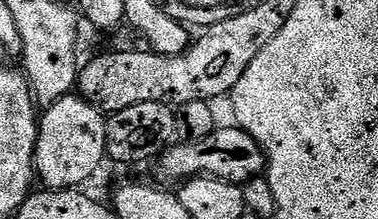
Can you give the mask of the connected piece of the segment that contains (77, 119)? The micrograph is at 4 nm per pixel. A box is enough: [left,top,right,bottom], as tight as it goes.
[35,93,107,190]

